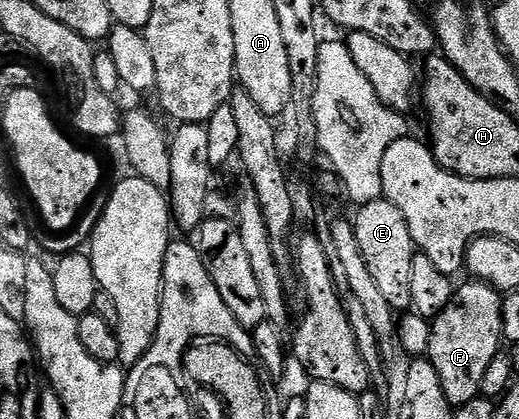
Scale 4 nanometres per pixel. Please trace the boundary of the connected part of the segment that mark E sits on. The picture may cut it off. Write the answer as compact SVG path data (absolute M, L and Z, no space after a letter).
M383 196L376 198L374 202L358 205L356 210L357 215L352 215L351 218L355 228L355 240L359 240L359 252L363 252L363 260L367 260L367 269L371 271L371 277L375 279L375 284L394 312L408 311L411 307L411 264L419 251L413 242L411 228L407 228L407 220L403 220L403 212Z

